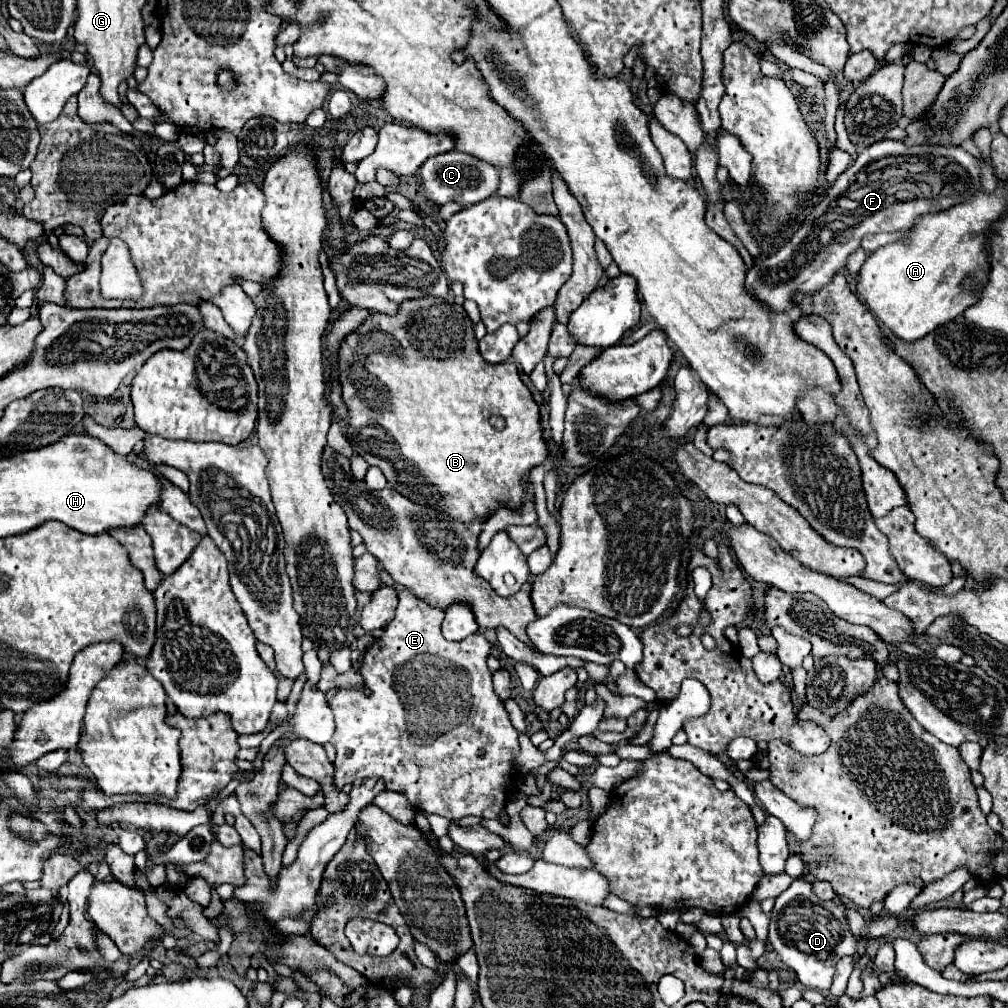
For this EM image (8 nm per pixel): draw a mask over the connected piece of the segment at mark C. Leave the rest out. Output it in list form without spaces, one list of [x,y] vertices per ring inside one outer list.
[[[448,151],[430,157],[418,171],[416,179],[420,181],[420,187],[424,195],[434,203],[434,205],[444,205],[448,201],[454,201],[458,205],[474,205],[478,201],[484,201],[490,197],[500,181],[498,169],[460,151]]]

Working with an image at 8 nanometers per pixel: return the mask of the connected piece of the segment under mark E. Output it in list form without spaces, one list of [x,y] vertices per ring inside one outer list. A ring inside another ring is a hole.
[[[400,587],[398,589],[398,607],[396,607],[396,617],[390,625],[386,625],[384,635],[374,643],[374,647],[370,647],[364,653],[364,661],[362,661],[362,677],[366,681],[366,689],[364,691],[354,691],[354,689],[340,689],[334,699],[330,701],[330,707],[334,711],[334,721],[336,721],[336,733],[332,737],[332,745],[336,749],[336,769],[334,769],[334,787],[342,789],[346,783],[354,783],[356,779],[366,779],[366,777],[382,777],[386,783],[388,791],[396,791],[396,793],[404,793],[408,797],[408,801],[424,811],[424,813],[436,813],[440,817],[446,817],[450,821],[458,821],[466,815],[476,815],[476,817],[490,817],[490,819],[500,819],[500,813],[506,807],[506,795],[510,791],[510,787],[516,783],[516,767],[514,767],[514,757],[520,753],[520,745],[518,745],[518,731],[512,727],[510,717],[502,705],[502,701],[496,697],[494,689],[492,689],[492,673],[486,667],[486,657],[490,655],[490,643],[482,637],[482,635],[472,635],[466,637],[458,643],[454,641],[446,641],[440,633],[440,625],[444,619],[444,611],[442,609],[434,609],[430,605],[426,605],[420,597],[416,597],[412,591]],[[430,701],[450,701],[444,703],[442,709],[434,709],[434,713],[438,713],[438,723],[442,713],[452,713],[450,721],[446,719],[446,725],[450,725],[452,729],[446,733],[440,733],[438,737],[434,737],[430,741]]]

